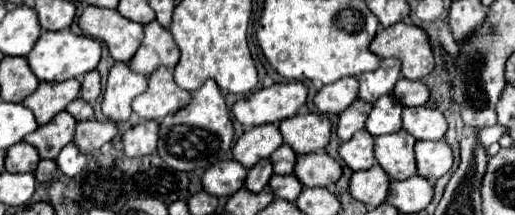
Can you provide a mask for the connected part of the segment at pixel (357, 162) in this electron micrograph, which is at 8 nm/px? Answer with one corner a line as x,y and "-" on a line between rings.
361,129
353,135
353,139
341,143
339,155
351,167
353,171
363,171
375,165
375,153
373,153
373,135
367,129

